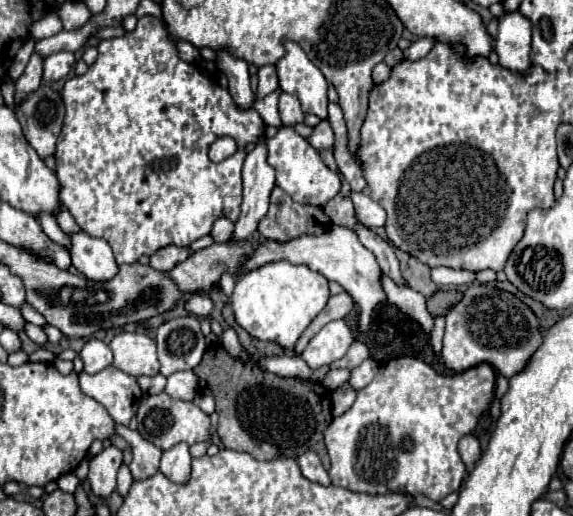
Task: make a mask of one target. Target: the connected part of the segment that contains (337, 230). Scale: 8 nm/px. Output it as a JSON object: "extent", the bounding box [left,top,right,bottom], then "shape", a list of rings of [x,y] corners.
{"extent":[245,225,385,332],"shape":[[[333,225],[331,231],[319,235],[319,237],[297,237],[293,241],[285,241],[285,243],[277,243],[277,241],[265,241],[263,245],[257,247],[257,251],[245,261],[245,271],[257,269],[265,263],[271,261],[281,261],[287,259],[295,265],[303,263],[313,271],[323,273],[329,281],[337,281],[339,285],[343,285],[343,289],[353,297],[353,301],[359,305],[361,313],[359,313],[359,331],[365,332],[369,329],[371,322],[371,313],[375,309],[377,303],[385,303],[385,291],[381,285],[381,269],[377,265],[377,259],[373,257],[373,253],[369,249],[365,249],[359,241],[357,235],[347,229],[347,227],[337,227]]]}

